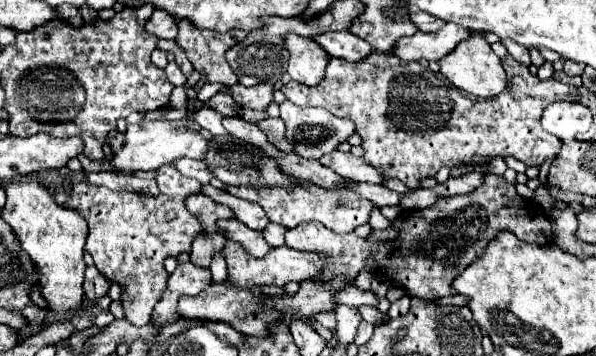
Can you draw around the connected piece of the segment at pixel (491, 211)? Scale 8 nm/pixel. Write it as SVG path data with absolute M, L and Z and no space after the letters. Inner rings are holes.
M487 173L483 185L475 189L475 193L467 193L463 197L445 197L431 209L417 209L415 217L403 215L393 221L389 229L371 231L369 237L357 239L353 245L349 243L349 233L339 235L319 223L303 223L295 229L287 229L285 245L297 251L317 251L325 255L321 273L309 281L331 281L331 277L347 277L347 281L351 281L367 265L369 259L375 259L381 277L401 283L411 297L435 301L439 297L455 293L451 289L453 279L485 251L487 243L501 229L515 233L521 241L527 243L549 245L553 241L551 223L543 209L517 195L515 185L507 183L503 177ZM421 259L445 263L421 263ZM393 263L403 265L395 267Z

